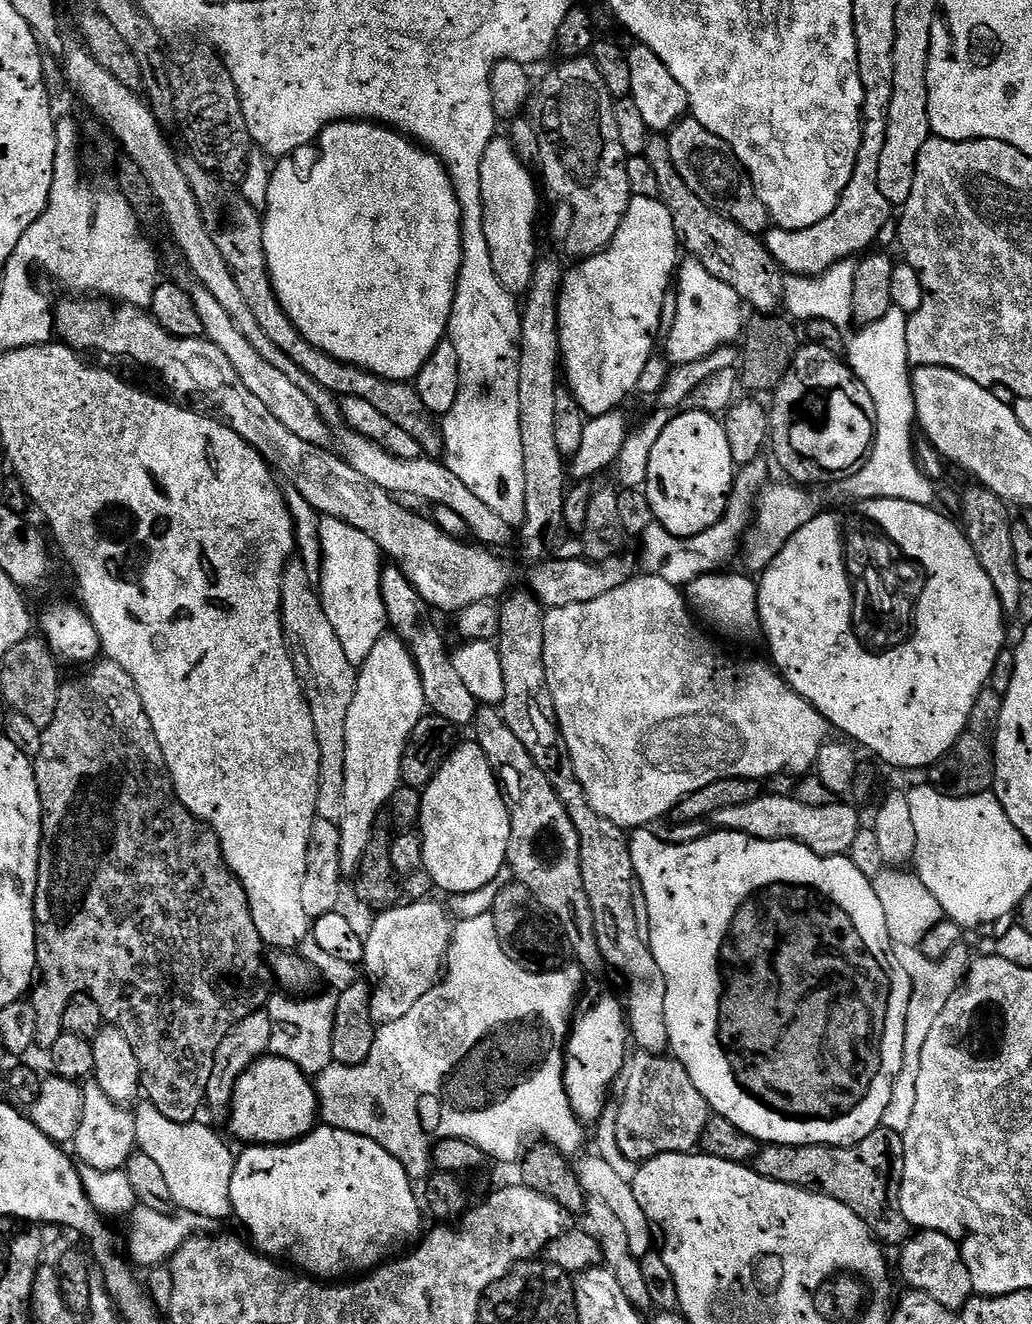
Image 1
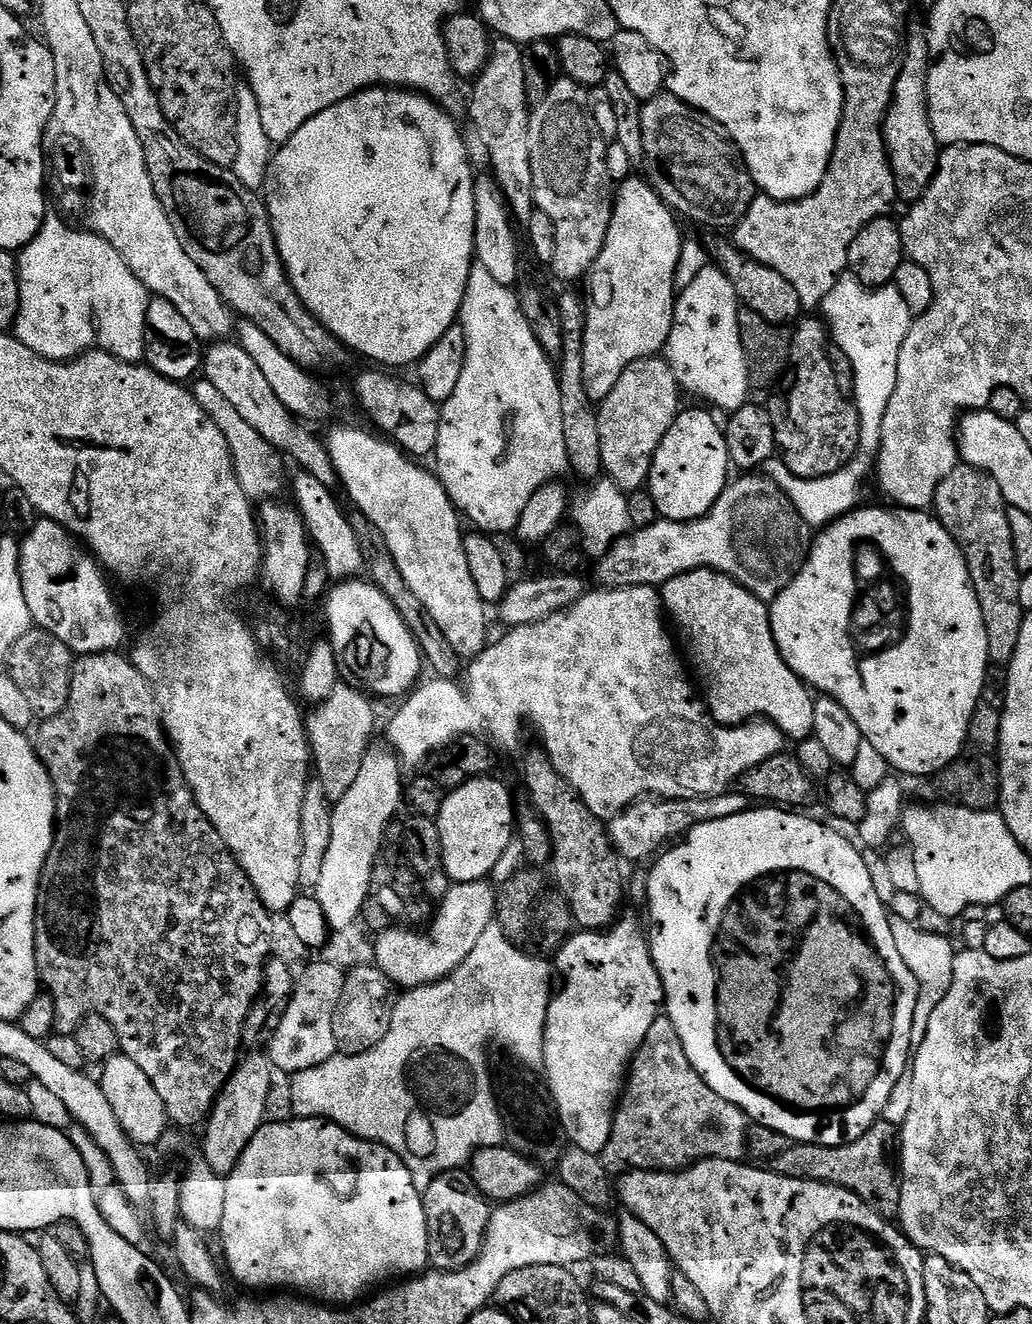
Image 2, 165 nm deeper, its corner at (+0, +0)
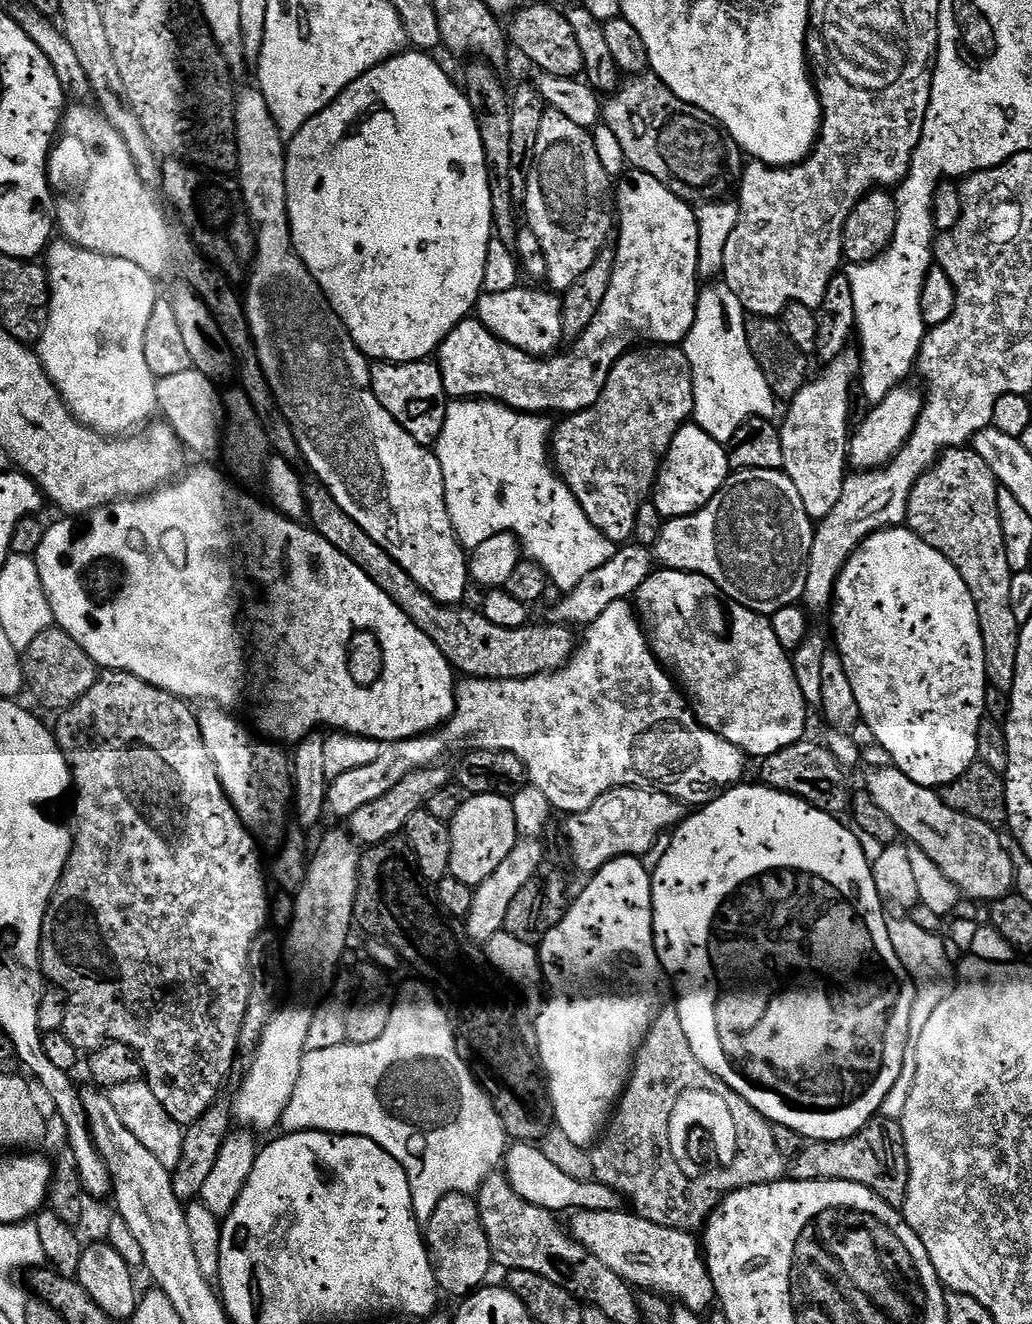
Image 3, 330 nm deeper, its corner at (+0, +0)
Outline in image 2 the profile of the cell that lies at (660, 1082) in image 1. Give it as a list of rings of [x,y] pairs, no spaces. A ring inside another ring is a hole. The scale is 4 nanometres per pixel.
[[[661,1014],[650,1026],[642,1046],[632,1057],[626,1083],[612,1117],[610,1142],[599,1158],[610,1174],[625,1172],[674,1172],[694,1152],[722,1154],[722,1160],[745,1159],[750,1121],[742,1109],[726,1102],[694,1070],[674,1022]],[[726,1120],[726,1124],[722,1124]],[[720,1126],[720,1138],[710,1132]]]

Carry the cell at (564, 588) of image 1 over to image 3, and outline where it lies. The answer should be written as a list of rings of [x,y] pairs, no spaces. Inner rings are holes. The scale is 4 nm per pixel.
[[[746,470],[745,472],[733,471],[728,483],[724,484],[714,498],[706,506],[699,508],[689,516],[679,516],[665,523],[662,534],[654,546],[654,560],[657,565],[673,572],[697,572],[710,578],[734,602],[746,606],[750,610],[771,618],[778,610],[799,605],[804,598],[806,590],[806,574],[810,566],[810,546],[814,546],[814,522],[810,514],[806,514],[806,506],[802,506],[802,497],[798,494],[798,486],[790,482],[788,475],[783,470]]]

